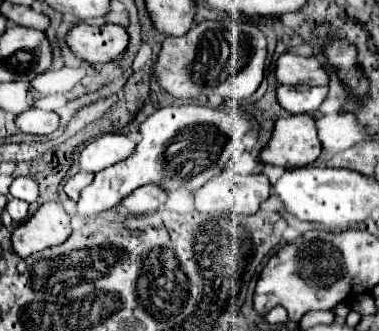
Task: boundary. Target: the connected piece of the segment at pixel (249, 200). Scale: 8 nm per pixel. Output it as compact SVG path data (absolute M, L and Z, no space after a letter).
M224 170L194 192L194 210L202 214L254 214L270 196L264 174L240 176Z

